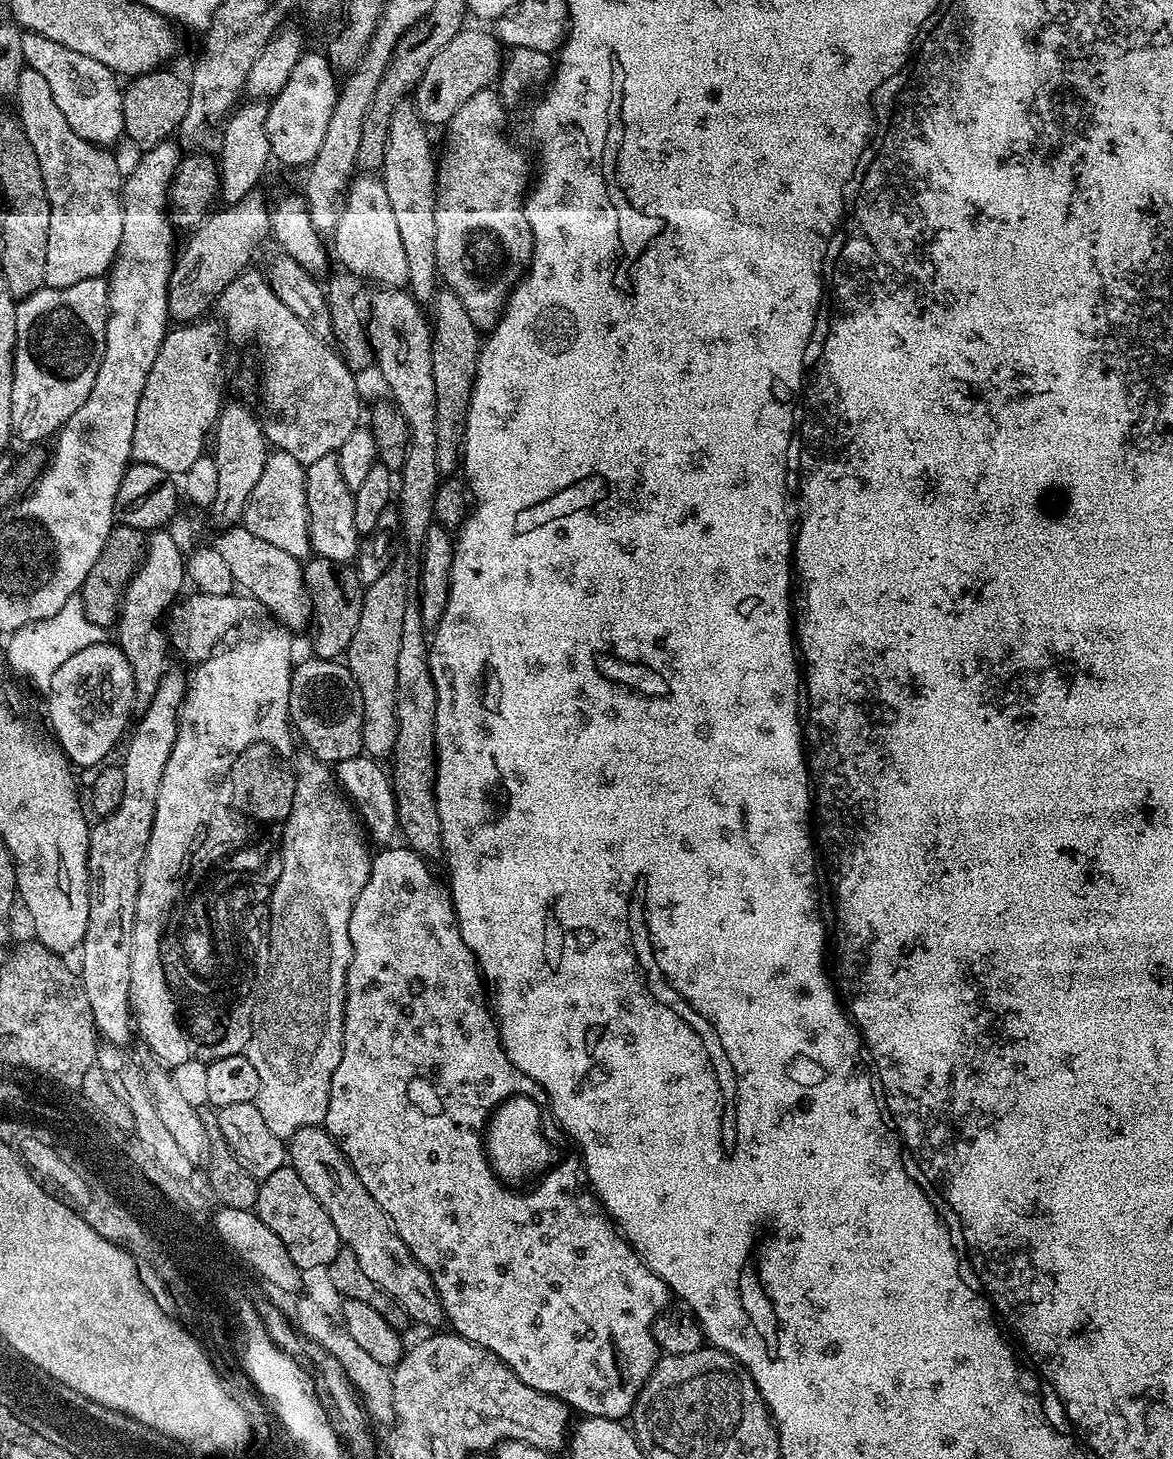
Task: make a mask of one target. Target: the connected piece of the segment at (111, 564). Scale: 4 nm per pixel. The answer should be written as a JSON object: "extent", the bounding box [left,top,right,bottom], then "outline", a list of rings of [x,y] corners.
{"extent":[78,523,145,630],"outline":[[[117,523],[113,527],[106,538],[106,546],[102,546],[102,554],[98,554],[98,562],[90,566],[90,574],[86,574],[86,582],[82,582],[78,593],[86,618],[94,626],[108,630],[120,619],[120,601],[124,599],[124,592],[137,567],[144,562],[145,547],[145,533],[139,532],[134,526]]]}

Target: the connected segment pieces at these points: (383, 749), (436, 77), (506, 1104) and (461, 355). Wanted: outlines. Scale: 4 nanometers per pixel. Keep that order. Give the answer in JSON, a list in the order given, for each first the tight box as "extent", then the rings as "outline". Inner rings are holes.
[{"extent":[346,558,409,762],"outline":[[[400,558],[393,559],[386,574],[365,587],[358,630],[346,653],[348,669],[362,694],[363,751],[379,762],[391,757],[398,738],[398,642],[402,642],[402,614],[406,614],[409,595],[408,572]]]},{"extent":[412,26,504,125],"outline":[[[465,26],[430,60],[419,80],[412,102],[427,125],[447,125],[463,102],[491,87],[503,68],[504,48],[491,31]]]},{"extent":[484,1096,553,1186],"outline":[[[512,1096],[493,1109],[485,1125],[484,1145],[488,1164],[495,1175],[510,1186],[519,1185],[516,1183],[532,1175],[541,1175],[553,1163],[552,1148],[542,1132],[542,1116],[536,1102],[530,1096]]]},{"extent":[430,290,481,474],"outline":[[[447,290],[437,291],[430,304],[432,329],[432,361],[434,362],[434,398],[438,426],[438,470],[452,474],[461,467],[464,451],[464,423],[468,417],[468,403],[472,397],[472,383],[480,357],[481,333],[470,322],[462,298]]]}]

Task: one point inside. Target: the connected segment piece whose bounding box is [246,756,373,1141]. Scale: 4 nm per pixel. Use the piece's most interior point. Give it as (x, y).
(297, 1038)

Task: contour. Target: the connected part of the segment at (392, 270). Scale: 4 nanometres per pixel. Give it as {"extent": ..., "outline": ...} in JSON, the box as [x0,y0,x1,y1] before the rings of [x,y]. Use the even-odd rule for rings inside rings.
{"extent":[334,175,408,288],"outline":[[[360,175],[349,183],[342,201],[342,211],[334,229],[335,259],[337,256],[344,263],[341,265],[355,276],[368,282],[373,280],[373,285],[404,288],[408,282],[406,250],[402,250],[402,237],[398,234],[390,198],[386,198],[386,186],[379,175]]]}

